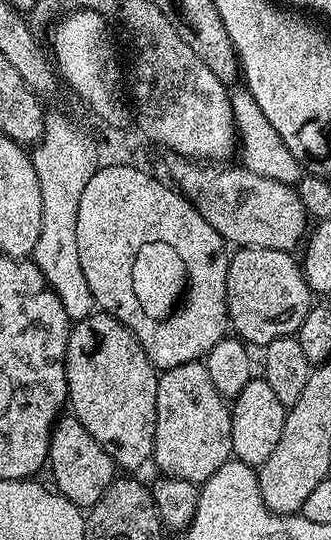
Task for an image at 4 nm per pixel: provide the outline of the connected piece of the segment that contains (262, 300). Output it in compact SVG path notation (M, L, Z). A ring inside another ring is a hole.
M245 246L230 255L227 264L227 317L230 329L244 343L262 348L273 340L294 335L312 305L313 291L294 253Z

